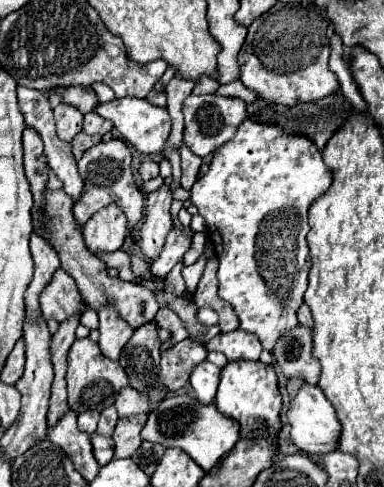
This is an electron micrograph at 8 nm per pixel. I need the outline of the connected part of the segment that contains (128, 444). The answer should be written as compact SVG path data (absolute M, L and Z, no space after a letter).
M131 415L121 417L113 431L115 441L115 457L131 457L141 445L141 429L147 421L147 415Z

